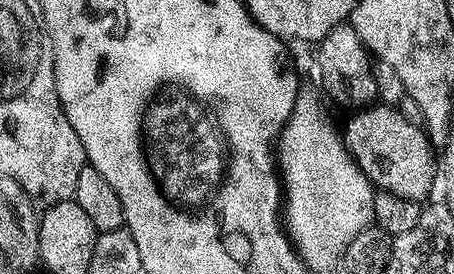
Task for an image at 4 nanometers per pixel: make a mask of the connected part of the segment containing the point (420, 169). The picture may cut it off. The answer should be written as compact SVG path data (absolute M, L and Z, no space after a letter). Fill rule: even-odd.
M371 106L360 110L354 120L354 128L349 132L350 145L356 154L362 173L369 178L375 189L400 194L400 198L425 201L430 191L436 184L436 148L430 143L430 137L426 134L425 127L408 122L404 114L394 106Z

